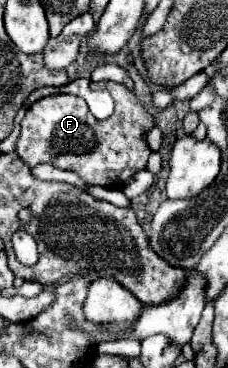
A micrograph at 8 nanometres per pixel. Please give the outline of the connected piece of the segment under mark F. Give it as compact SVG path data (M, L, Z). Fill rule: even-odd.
M105 82L105 84L99 84L99 88L107 90L111 94L111 98L115 100L115 112L105 120L97 120L91 114L87 102L79 96L55 94L55 96L37 100L27 110L25 118L21 120L21 136L17 140L17 154L21 156L21 160L25 164L29 164L31 168L37 166L39 162L47 162L61 170L75 172L87 184L97 184L97 186L105 186L105 188L123 188L123 184L129 182L129 178L133 178L135 172L143 170L147 166L147 158L151 154L151 148L143 140L143 136L155 126L155 118L145 110L141 100L127 86L123 86L119 82Z

